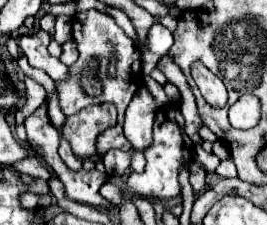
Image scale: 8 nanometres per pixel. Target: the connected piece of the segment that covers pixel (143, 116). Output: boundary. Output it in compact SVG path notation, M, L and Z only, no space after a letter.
M145 85L139 87L139 93L135 93L135 97L131 99L131 103L127 105L125 111L125 137L129 139L129 143L133 145L135 151L143 151L147 145L151 145L151 129L153 129L153 121L155 121L155 99L153 95L147 91Z

